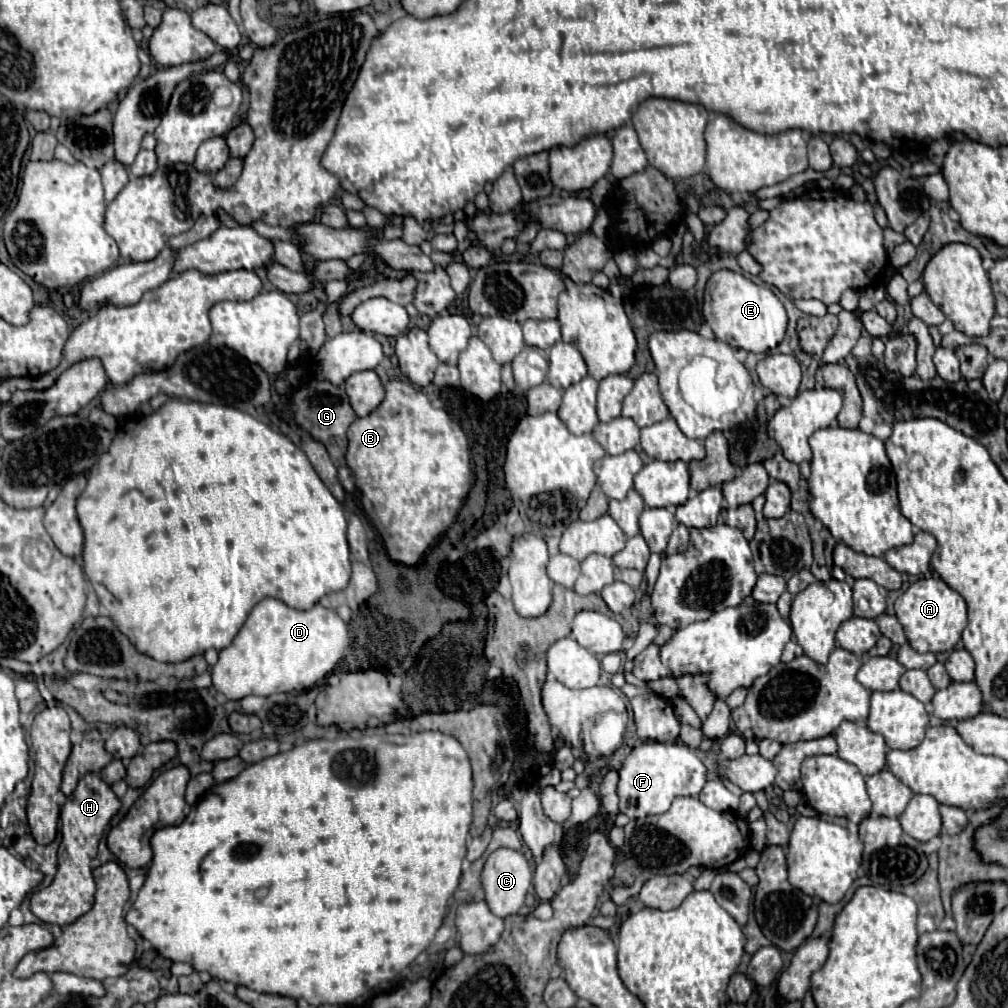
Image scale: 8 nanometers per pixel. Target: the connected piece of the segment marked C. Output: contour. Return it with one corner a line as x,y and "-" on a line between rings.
497,848
495,852
491,852
491,856
487,858
483,872
481,872
485,902
489,904
491,912
501,918
517,914
521,910
521,906
525,904
525,894
531,886
531,878
533,878
533,874
531,874
529,862
523,856
523,852
511,850
511,848

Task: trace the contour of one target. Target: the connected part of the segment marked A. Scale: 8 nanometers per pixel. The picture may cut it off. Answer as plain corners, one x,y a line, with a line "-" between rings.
921,578
911,584
895,602
895,616
905,630
907,642
917,652
953,650
967,626
967,604
941,578

